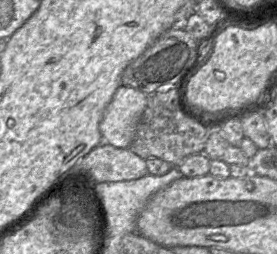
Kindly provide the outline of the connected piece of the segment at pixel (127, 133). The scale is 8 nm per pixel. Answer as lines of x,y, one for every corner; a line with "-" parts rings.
123,85
117,88
99,124
107,144
129,148
147,102
148,96
134,88

